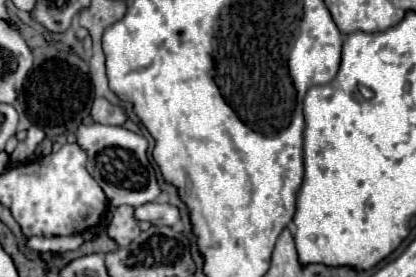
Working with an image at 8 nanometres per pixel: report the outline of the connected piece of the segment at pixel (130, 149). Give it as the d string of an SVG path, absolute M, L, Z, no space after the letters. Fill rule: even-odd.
M93 123L89 129L79 137L79 143L89 149L89 159L95 159L95 163L87 163L87 171L91 177L99 183L99 187L105 191L111 205L131 205L139 207L145 203L153 203L161 195L161 187L155 177L155 169L147 157L147 139L143 135L137 135L125 127L113 127L113 125L101 125Z

